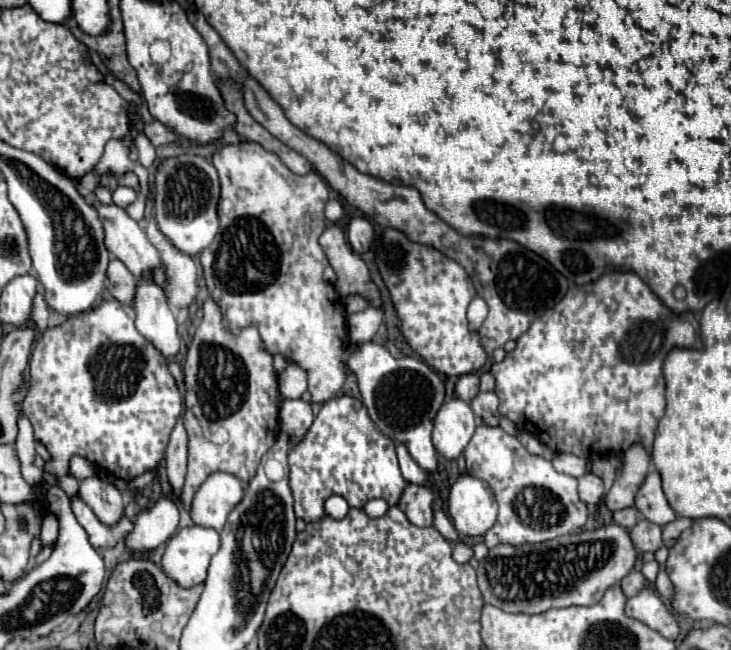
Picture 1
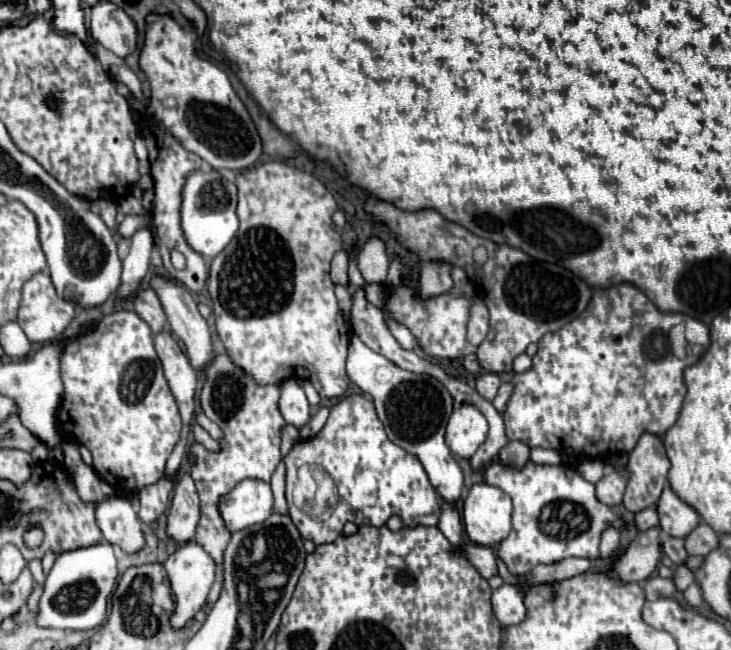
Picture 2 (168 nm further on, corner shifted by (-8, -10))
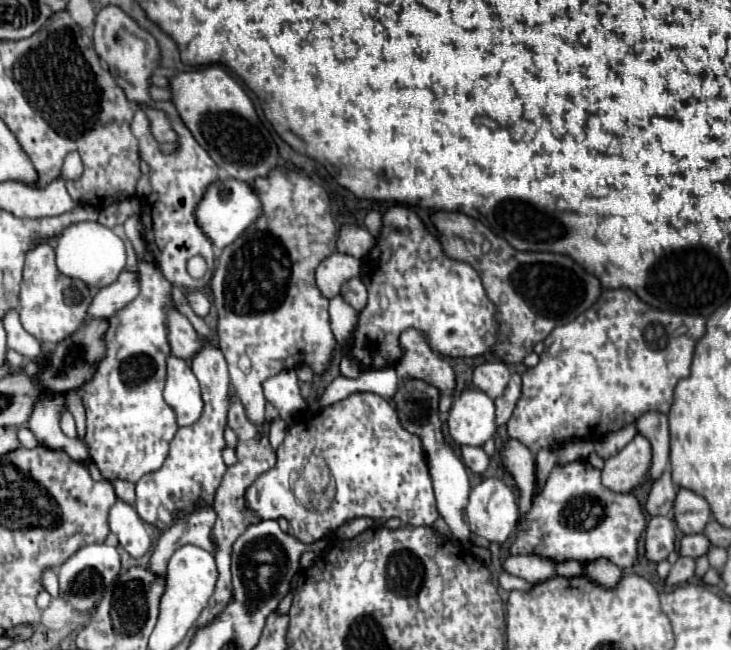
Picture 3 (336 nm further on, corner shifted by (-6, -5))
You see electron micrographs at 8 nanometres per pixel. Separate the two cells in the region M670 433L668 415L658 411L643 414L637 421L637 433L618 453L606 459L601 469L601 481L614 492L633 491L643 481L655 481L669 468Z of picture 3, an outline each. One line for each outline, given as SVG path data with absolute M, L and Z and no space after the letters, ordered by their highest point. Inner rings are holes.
M658 411L643 414L637 421L637 432L646 435L653 447L653 461L648 479L655 481L669 468L670 433L668 415Z
M637 432L618 453L606 459L601 481L614 492L633 491L648 479L653 461L653 447L646 435Z

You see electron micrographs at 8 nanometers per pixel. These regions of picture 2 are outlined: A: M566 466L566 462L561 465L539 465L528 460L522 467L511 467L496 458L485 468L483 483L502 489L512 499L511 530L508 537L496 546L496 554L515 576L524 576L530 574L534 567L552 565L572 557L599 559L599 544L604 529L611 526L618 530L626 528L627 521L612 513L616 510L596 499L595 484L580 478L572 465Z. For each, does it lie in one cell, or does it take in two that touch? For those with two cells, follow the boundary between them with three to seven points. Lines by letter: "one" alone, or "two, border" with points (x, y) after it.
A: one

